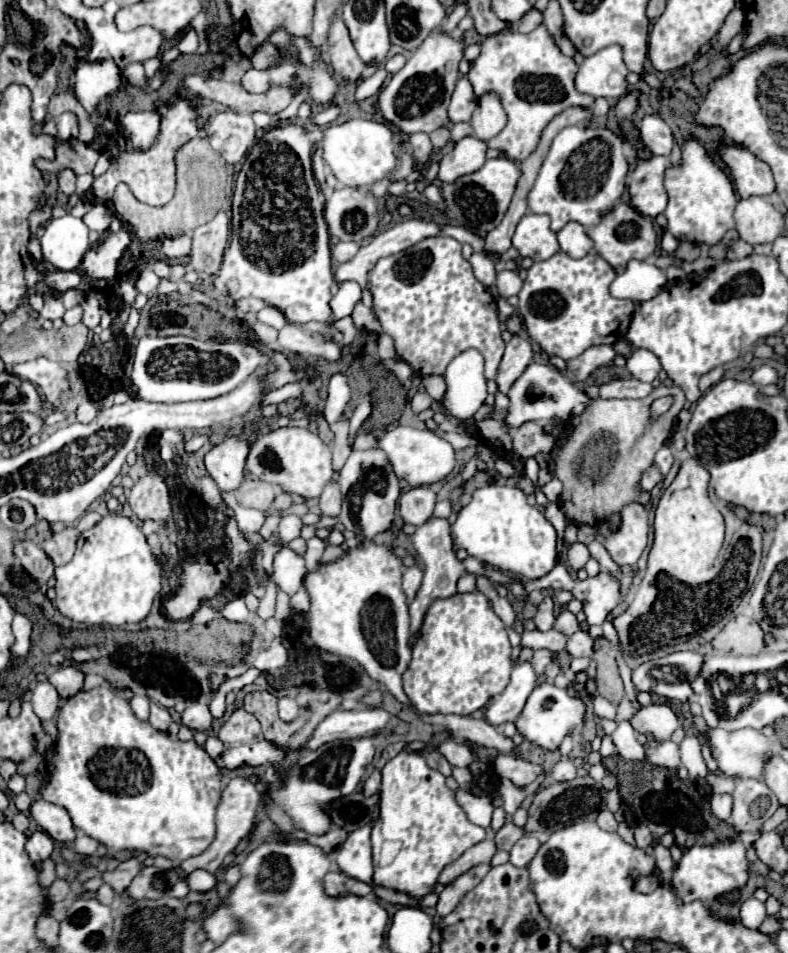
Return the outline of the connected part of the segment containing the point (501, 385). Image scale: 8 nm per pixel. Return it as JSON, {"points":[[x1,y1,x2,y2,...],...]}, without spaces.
{"points":[[514,334,512,340,506,344,506,352,498,368,498,376,496,376,498,390,508,392,514,380,518,380,518,376,522,376,522,372,526,370,526,364,532,362,532,358,534,358,534,350,530,340]]}

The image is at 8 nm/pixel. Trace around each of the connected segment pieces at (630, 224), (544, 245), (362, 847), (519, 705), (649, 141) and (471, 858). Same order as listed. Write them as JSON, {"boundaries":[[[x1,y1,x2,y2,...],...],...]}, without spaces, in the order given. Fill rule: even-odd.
{"boundaries":[[[620,202,616,208,602,218,598,226,592,226,586,230,586,234,594,240,594,250,610,262,610,266,622,274,626,270,626,264,630,260,648,260,658,246,658,234,654,230,652,218,644,218,640,212,636,212,632,206]],[[526,214,516,226,512,246,520,256,530,256,532,260,548,260,560,252,556,234,550,230,550,218,538,214]],[[366,824,366,828,358,828,350,832,346,842,340,844,336,850,338,868,350,878,358,878,368,884,372,884,370,830,372,830,372,824]],[[530,662,516,664,506,690,494,696,484,708,484,718,494,726,514,722,522,714,522,708,526,706,526,700,534,690,534,686,536,686,536,672,532,670]],[[650,114,650,116,642,118,640,136,642,136,644,144,652,150,652,154,656,154,656,156,672,154,672,148,674,148,672,130,658,114]],[[486,838,486,840,478,842,474,848,466,850,454,864,444,868,444,872,440,874,440,884,454,882,458,876,462,876,464,872,468,872,470,868,474,868,478,864,490,864,490,860,496,854,496,850,498,848,496,848,492,838]]]}

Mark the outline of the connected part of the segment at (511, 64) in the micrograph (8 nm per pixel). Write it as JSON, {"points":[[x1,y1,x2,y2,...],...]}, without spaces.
{"points":[[538,26,528,34,504,30,488,36,468,74,474,94,482,96,486,92,496,92,508,114,508,124,488,142,488,146,504,152,510,160,520,162,536,148,542,130,556,114,570,106,592,106,594,98,574,88,576,70,576,62,560,52,544,26]]}

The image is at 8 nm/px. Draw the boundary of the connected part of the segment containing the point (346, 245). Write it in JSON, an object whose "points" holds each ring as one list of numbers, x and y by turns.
{"points":[[338,242,336,246,332,246,332,260,334,264,342,264,346,260,350,260,356,252,358,252,358,244,354,242]]}

